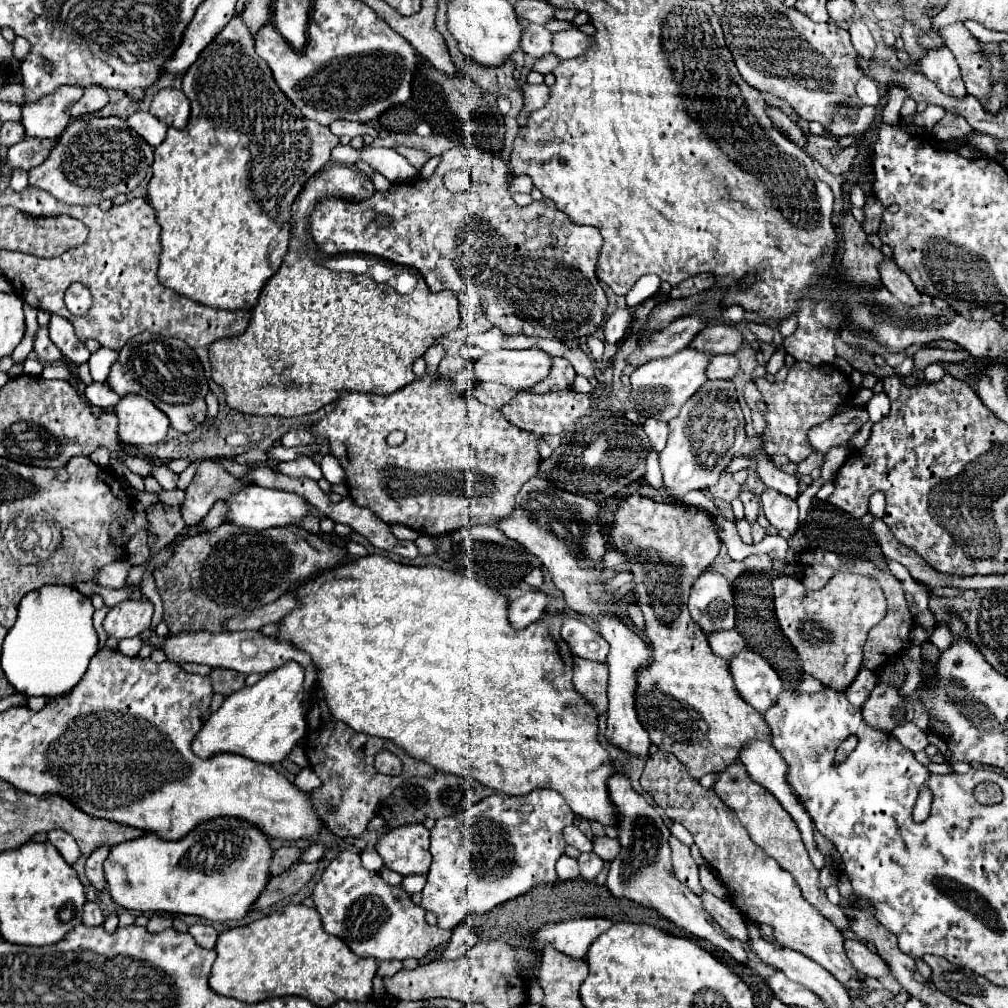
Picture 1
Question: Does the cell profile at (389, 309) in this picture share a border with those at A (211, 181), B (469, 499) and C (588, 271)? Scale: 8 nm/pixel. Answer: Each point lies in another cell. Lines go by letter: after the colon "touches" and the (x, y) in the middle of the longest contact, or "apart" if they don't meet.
A: touches (272, 275)
B: touches (373, 393)
C: touches (439, 290)

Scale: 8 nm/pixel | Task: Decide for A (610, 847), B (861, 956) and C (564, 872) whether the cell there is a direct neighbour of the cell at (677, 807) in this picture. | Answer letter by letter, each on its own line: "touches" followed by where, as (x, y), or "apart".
A: apart
B: touches (851, 962)
C: apart

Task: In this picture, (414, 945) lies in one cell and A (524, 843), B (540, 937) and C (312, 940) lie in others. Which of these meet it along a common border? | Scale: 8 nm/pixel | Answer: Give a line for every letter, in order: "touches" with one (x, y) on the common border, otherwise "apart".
A: touches (443, 928)
B: apart
C: touches (342, 939)

